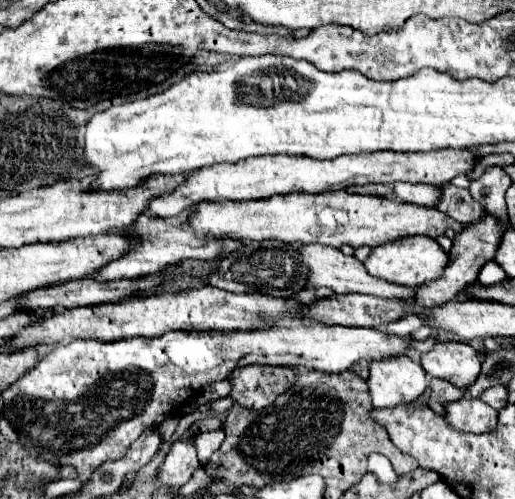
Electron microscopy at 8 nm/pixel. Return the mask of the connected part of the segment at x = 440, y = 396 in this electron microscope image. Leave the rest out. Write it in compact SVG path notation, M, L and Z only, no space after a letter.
M434 378L432 384L430 384L430 392L428 392L428 396L430 396L428 408L432 408L438 416L444 416L444 414L446 414L444 406L446 406L448 402L456 402L456 400L464 398L464 394L466 394L466 392L464 392L462 388L456 388L456 386L452 386L450 382L446 382L446 380Z

